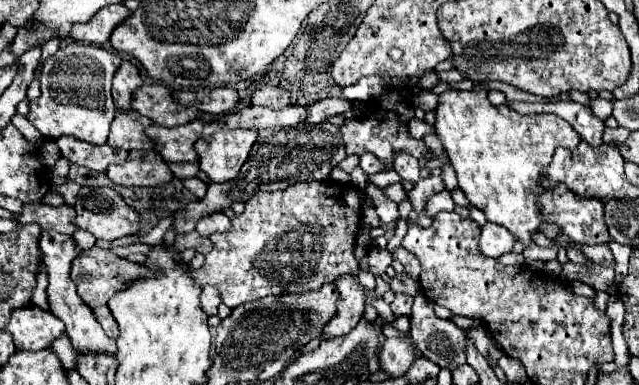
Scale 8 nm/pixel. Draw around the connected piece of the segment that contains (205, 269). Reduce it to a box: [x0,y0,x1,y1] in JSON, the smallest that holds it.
[189,180,361,308]

